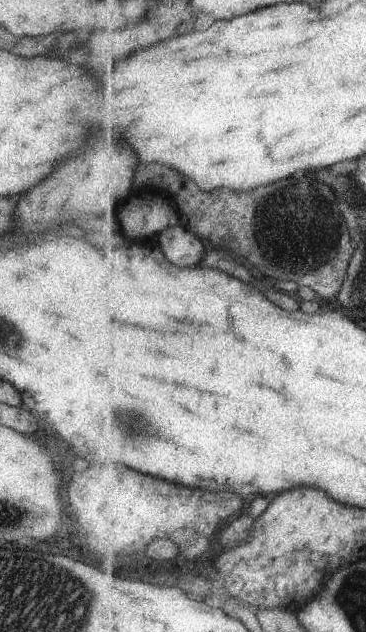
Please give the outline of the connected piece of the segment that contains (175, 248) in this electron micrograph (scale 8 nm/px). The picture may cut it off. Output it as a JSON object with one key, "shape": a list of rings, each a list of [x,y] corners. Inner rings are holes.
{"shape":[[[184,225],[168,227],[160,234],[160,243],[164,253],[176,263],[184,267],[198,265],[204,257],[204,243],[194,231],[186,229]]]}

